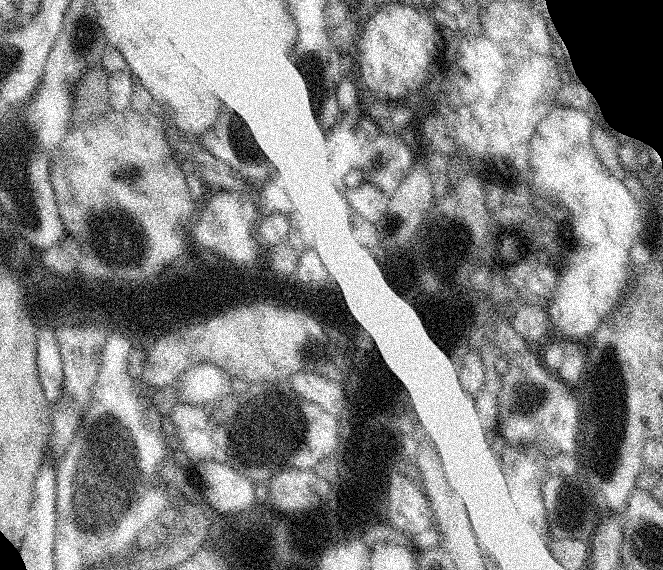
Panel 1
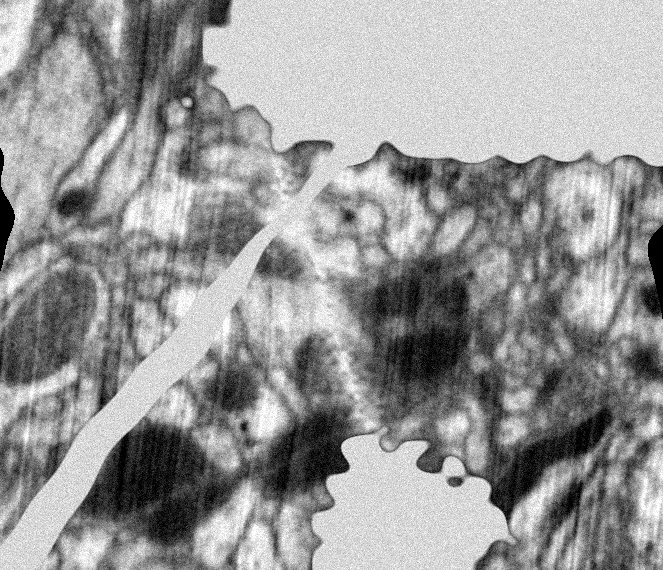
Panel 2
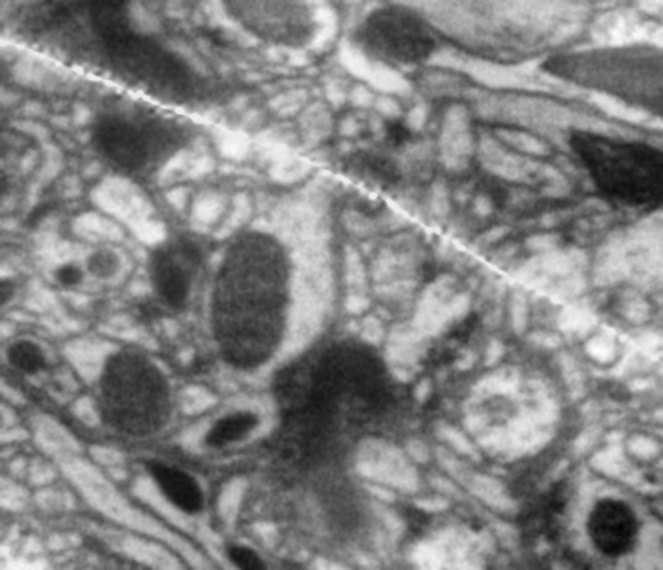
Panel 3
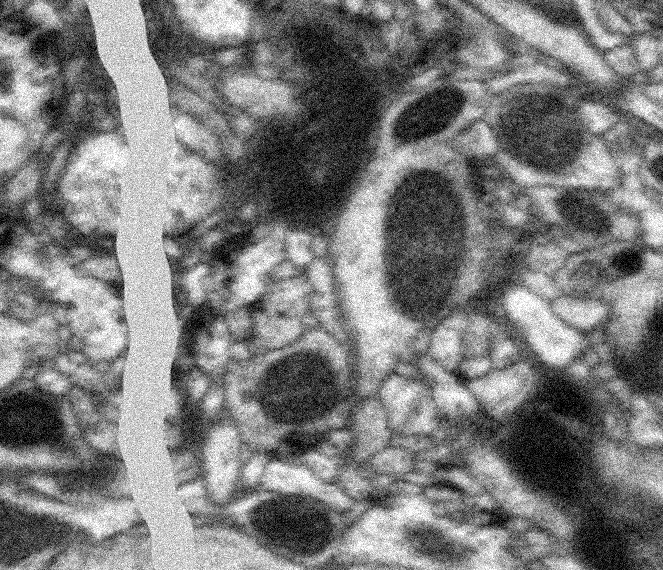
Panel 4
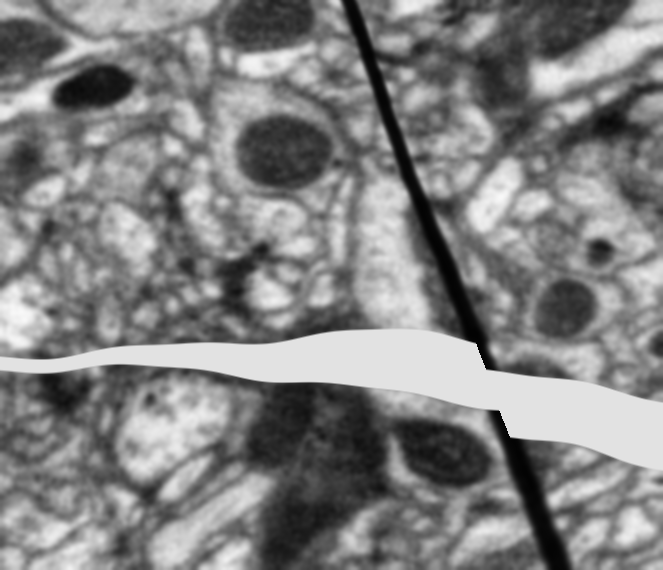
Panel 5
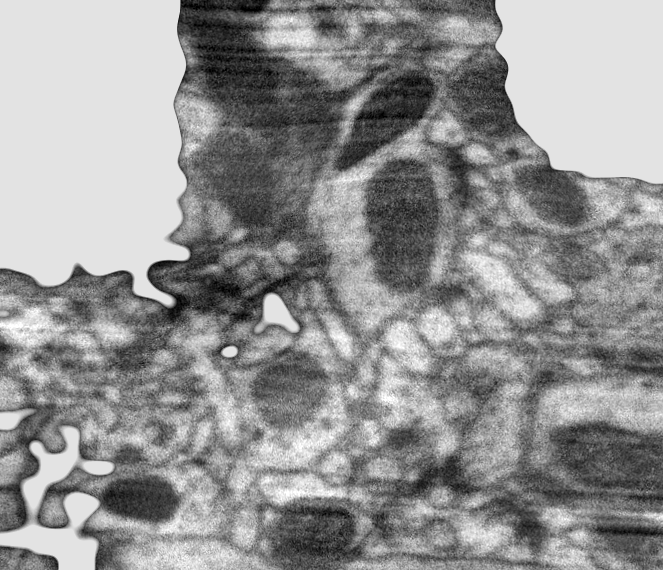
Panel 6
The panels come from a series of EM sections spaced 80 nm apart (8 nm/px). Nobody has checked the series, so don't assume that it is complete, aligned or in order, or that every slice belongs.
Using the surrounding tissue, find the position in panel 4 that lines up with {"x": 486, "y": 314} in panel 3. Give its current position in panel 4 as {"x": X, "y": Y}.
{"x": 196, "y": 276}

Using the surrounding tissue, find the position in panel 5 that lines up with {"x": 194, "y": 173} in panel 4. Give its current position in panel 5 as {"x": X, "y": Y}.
{"x": 200, "y": 427}

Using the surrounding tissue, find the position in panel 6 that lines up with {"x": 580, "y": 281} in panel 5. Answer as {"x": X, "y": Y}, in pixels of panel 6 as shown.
{"x": 578, "y": 221}

